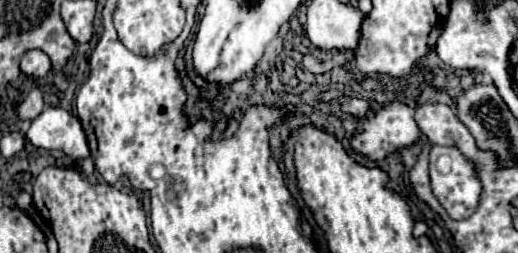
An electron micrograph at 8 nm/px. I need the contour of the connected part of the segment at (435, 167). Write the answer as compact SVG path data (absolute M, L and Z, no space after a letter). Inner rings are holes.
M434 145L430 151L430 179L432 179L432 191L436 199L442 203L442 207L448 211L452 219L468 219L476 211L482 197L482 183L478 177L478 167L460 149Z

